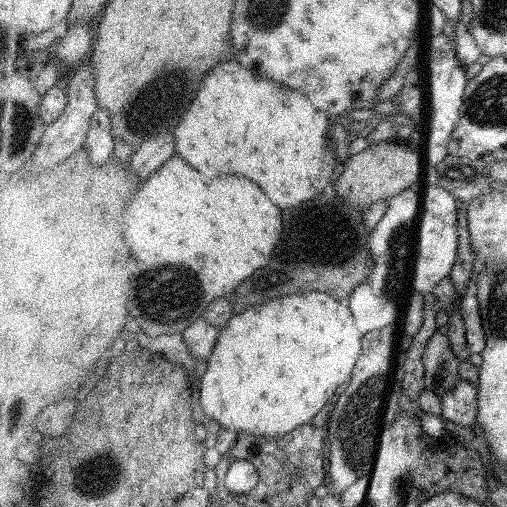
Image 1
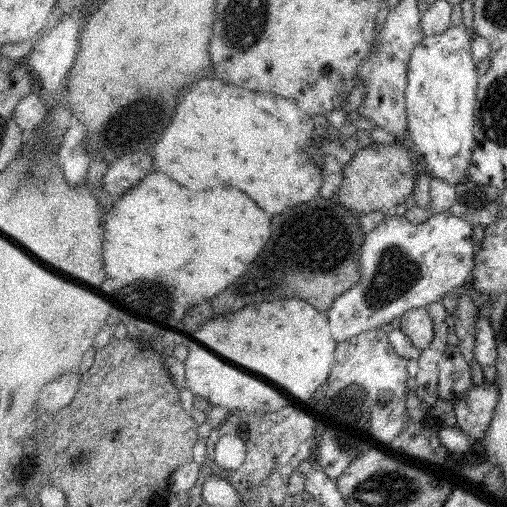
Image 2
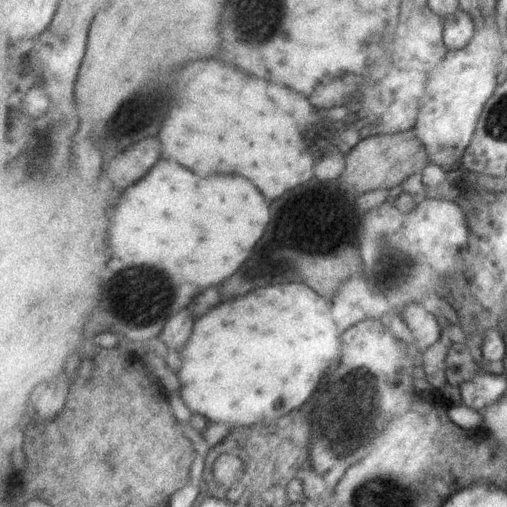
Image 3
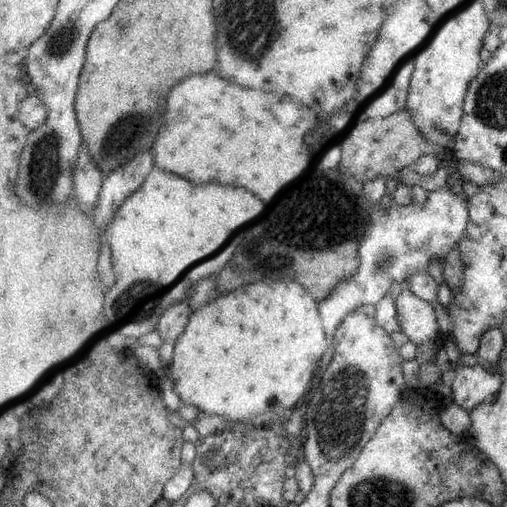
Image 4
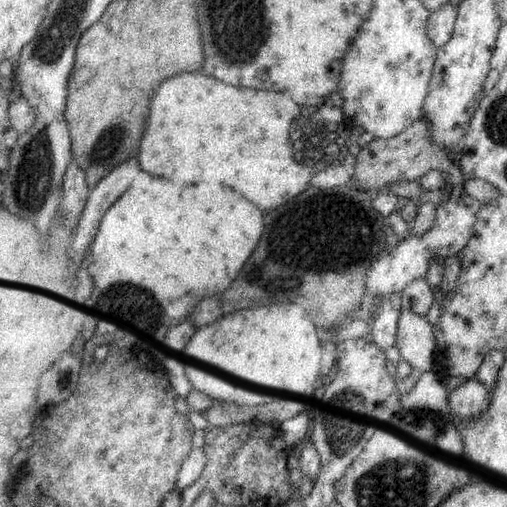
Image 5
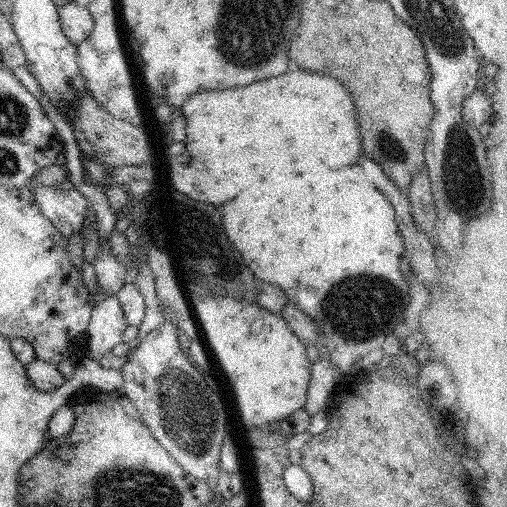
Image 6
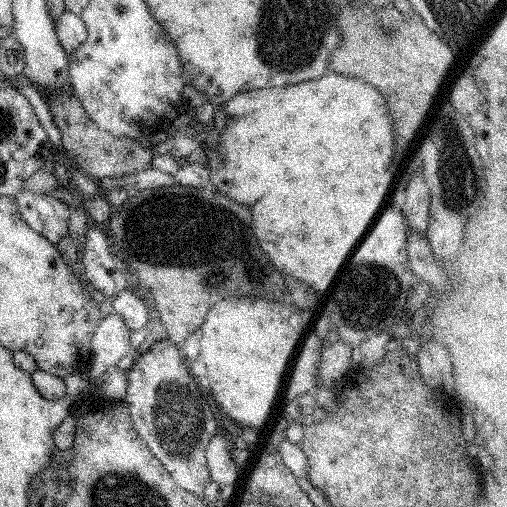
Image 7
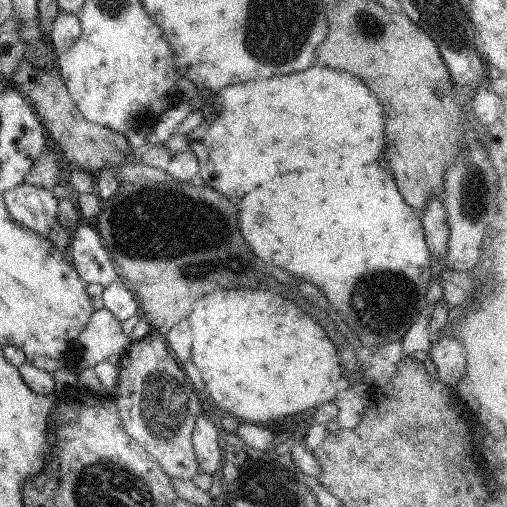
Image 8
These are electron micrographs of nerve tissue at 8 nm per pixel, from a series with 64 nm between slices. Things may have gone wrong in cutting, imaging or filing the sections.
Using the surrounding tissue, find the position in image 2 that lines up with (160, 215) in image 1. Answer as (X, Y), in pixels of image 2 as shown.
(139, 229)

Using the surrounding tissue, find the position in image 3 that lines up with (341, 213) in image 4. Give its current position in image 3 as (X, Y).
(344, 220)

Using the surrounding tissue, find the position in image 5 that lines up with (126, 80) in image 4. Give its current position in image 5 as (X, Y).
(116, 80)

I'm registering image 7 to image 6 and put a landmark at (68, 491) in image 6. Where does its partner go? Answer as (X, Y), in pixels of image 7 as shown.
(73, 501)

